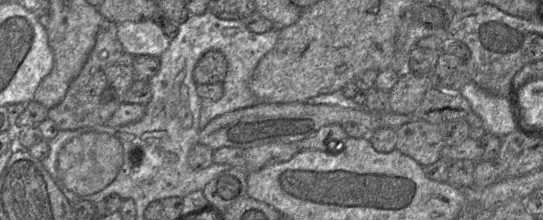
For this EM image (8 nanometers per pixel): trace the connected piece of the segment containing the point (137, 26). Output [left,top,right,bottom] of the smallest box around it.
[117,19,170,57]

